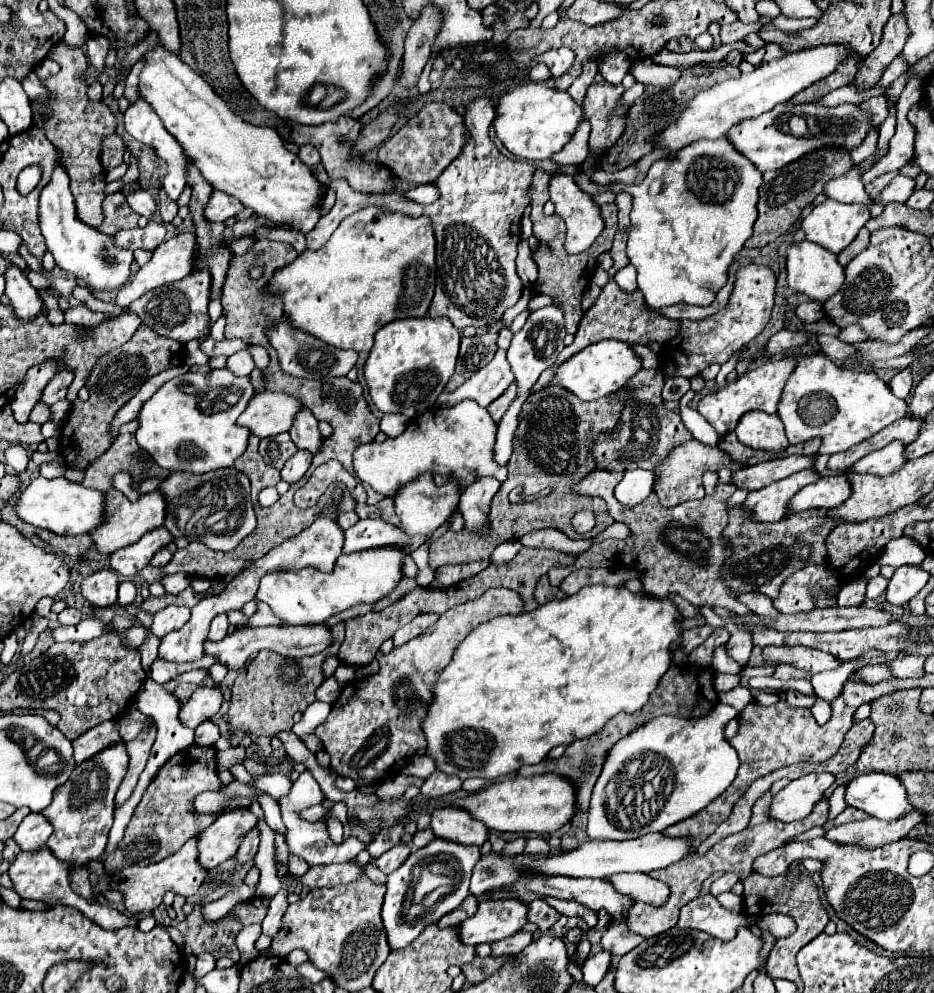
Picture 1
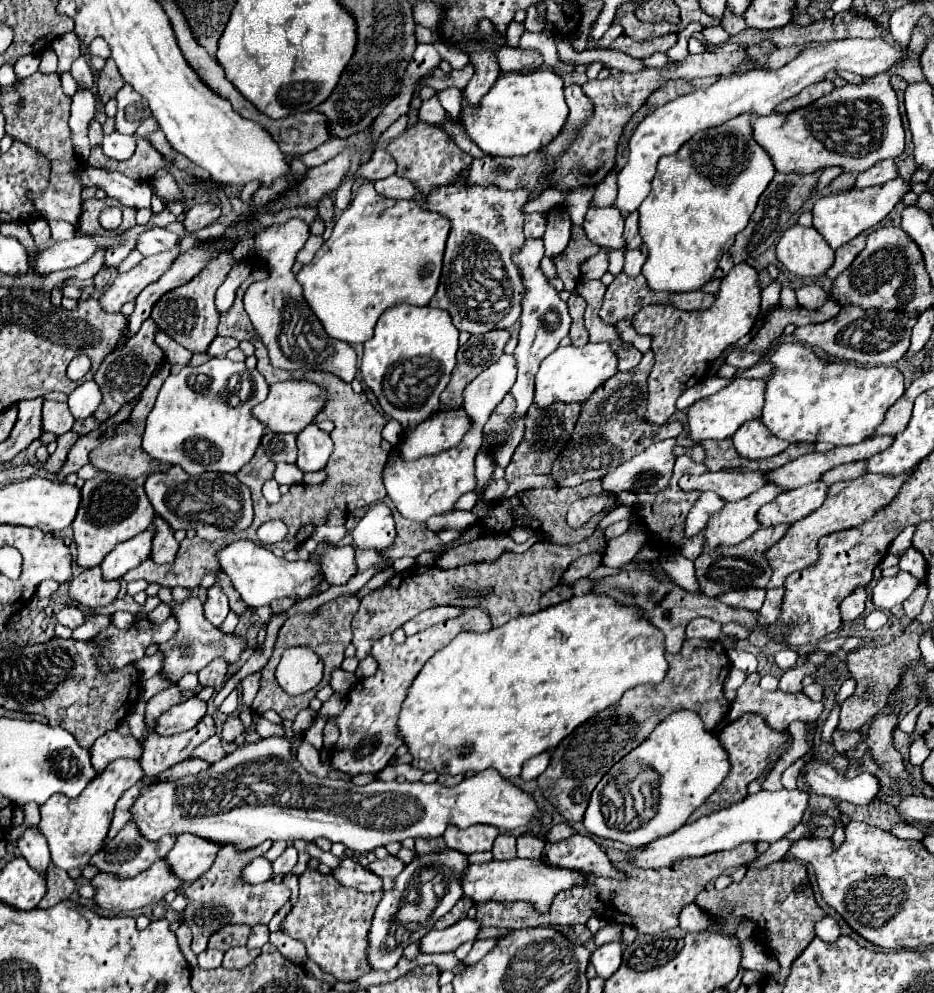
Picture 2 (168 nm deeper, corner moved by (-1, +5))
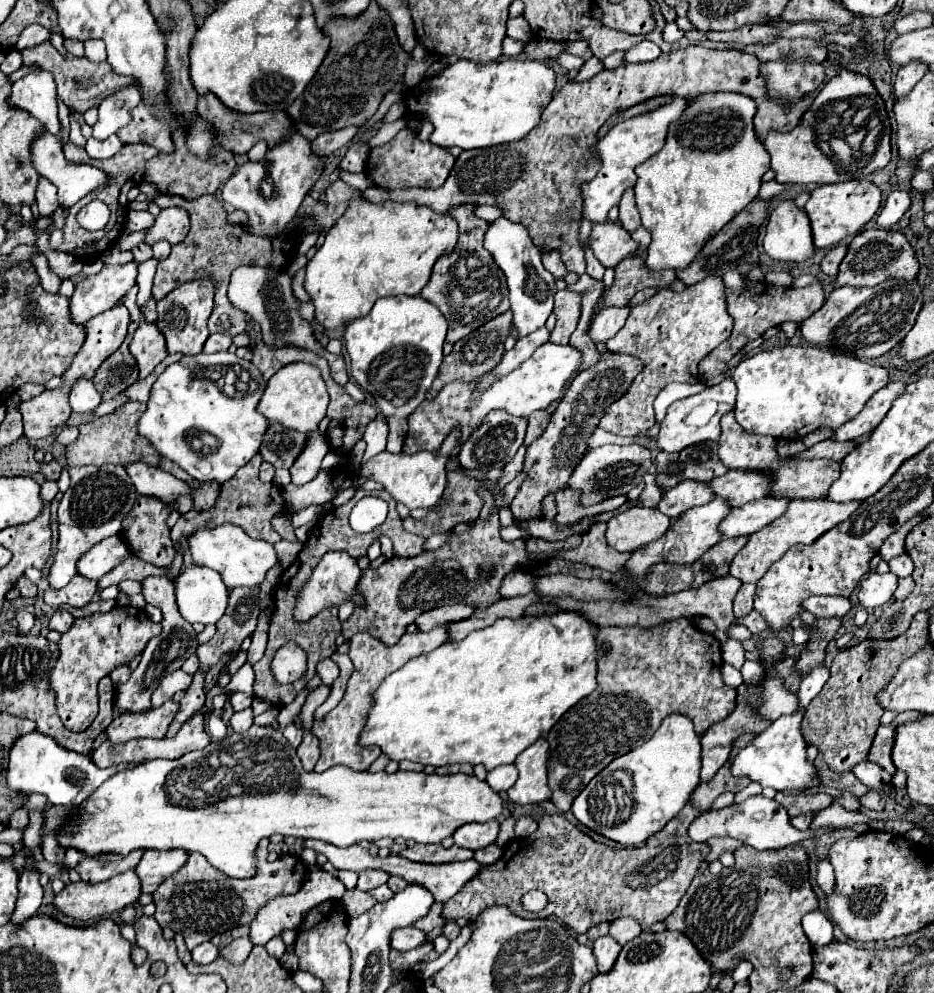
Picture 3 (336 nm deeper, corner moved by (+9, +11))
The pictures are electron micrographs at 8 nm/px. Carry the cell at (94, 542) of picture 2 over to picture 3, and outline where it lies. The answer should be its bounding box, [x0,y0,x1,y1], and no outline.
[49,464,135,588]

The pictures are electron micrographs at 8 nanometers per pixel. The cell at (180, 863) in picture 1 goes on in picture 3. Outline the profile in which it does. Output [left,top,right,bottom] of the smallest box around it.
[53,870,141,920]

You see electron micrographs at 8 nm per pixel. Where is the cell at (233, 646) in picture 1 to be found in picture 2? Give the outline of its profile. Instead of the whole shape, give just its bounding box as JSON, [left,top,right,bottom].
[157,586,247,682]

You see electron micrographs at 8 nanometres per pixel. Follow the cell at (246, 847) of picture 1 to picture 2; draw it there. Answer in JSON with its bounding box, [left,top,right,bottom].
[183,840,291,954]

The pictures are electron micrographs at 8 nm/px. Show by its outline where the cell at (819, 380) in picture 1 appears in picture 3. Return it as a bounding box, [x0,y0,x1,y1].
[733,346,889,440]

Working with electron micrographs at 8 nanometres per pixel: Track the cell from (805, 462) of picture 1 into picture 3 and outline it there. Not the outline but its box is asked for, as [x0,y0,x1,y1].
[657,482,713,516]

